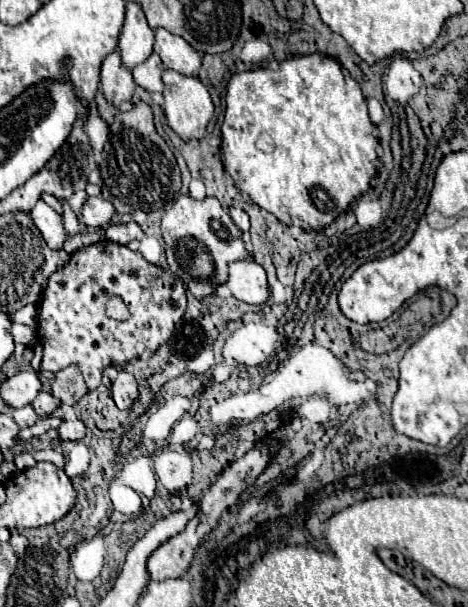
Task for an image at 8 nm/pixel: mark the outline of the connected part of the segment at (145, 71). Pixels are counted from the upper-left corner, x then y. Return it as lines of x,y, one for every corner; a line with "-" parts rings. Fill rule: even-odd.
153,52
143,64
137,64
131,72
133,72
135,84
139,84
141,88
145,88
147,92
161,92
161,90
163,90
161,70
163,70
163,62
161,62
161,58

